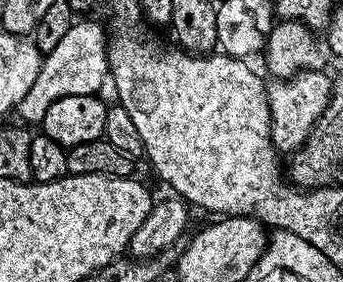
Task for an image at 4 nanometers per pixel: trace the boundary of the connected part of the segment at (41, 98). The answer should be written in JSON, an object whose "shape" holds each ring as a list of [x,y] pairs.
{"shape":[[[80,19],[73,22],[70,30],[66,31],[61,42],[52,52],[43,56],[38,76],[26,96],[17,105],[16,115],[25,124],[41,124],[46,110],[58,98],[67,95],[97,94],[100,87],[107,82],[108,71],[108,33],[107,30],[92,19]]]}

